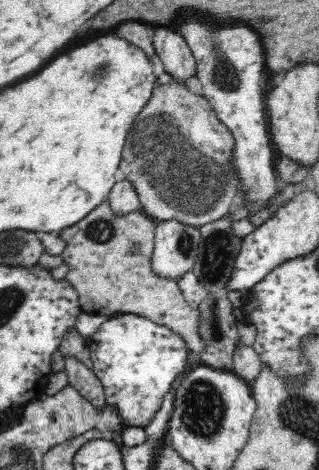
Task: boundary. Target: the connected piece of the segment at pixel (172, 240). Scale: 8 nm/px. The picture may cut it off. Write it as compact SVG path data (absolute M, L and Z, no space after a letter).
M178 220L157 221L152 268L178 281L179 275L191 271L200 238L197 227Z

